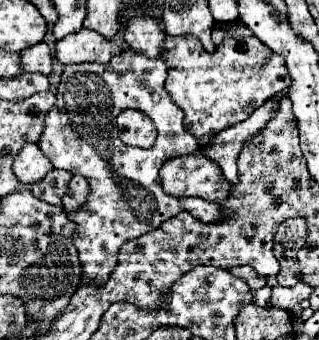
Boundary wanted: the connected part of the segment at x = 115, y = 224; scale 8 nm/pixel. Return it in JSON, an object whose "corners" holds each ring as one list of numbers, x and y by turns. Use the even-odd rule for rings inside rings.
{"corners":[[130,47,114,59,114,71,110,67,96,71,96,67,88,63,64,67,56,93,58,99,46,115,38,147,56,169,84,175,92,187,92,195,84,209,68,213,68,217,78,225,74,245,84,267,82,283,104,283,118,263,116,255,124,241,160,227,160,223,184,209,194,217,200,217,204,223,214,223,222,217,218,203,210,203,200,197,172,199,164,195,160,187,160,165,172,157,194,153,198,149,198,139,184,131,184,113,168,95,164,87,166,79,168,67,164,59,148,59],[124,109,138,109,154,121,158,137,150,149,128,147,118,139,116,117]]}

